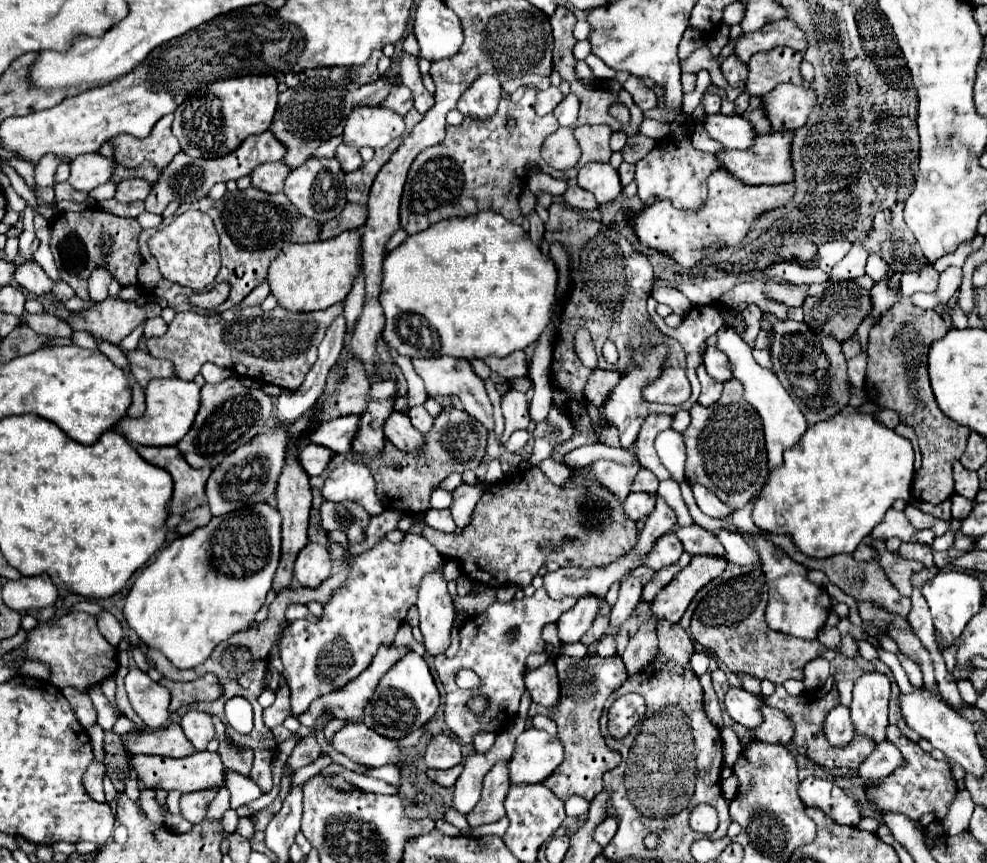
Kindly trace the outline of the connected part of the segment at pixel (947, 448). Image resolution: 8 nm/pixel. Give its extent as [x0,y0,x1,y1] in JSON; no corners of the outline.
[864,297,970,503]

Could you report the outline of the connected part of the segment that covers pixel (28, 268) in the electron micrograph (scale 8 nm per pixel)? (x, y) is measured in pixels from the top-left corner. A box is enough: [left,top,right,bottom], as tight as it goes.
[14,261,54,297]

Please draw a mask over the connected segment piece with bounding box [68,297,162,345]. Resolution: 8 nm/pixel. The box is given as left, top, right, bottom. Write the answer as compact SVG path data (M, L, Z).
M108 297L102 303L92 305L82 315L70 313L70 327L72 329L84 329L90 335L104 339L112 345L118 345L126 335L130 335L142 321L158 317L160 305L146 303L138 305L134 301L122 301Z

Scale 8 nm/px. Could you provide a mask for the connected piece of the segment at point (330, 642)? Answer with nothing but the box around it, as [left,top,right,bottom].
[280,533,442,715]

